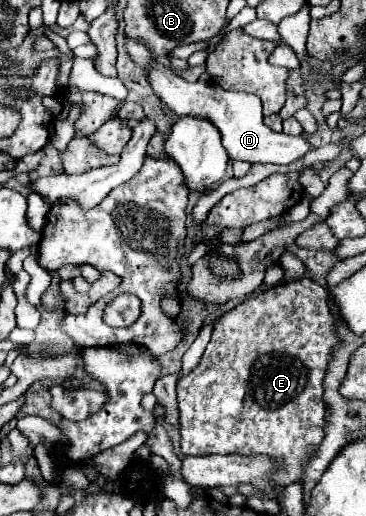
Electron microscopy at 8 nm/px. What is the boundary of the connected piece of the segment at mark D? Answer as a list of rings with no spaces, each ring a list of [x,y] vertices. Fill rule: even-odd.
[[[126,39],[126,49],[132,55],[132,59],[146,69],[150,85],[154,93],[180,117],[196,115],[196,117],[206,117],[214,127],[222,133],[222,145],[230,153],[232,159],[238,161],[248,161],[248,163],[262,163],[262,165],[290,165],[304,157],[308,151],[312,151],[312,145],[304,137],[292,137],[286,133],[276,133],[272,131],[262,117],[262,103],[256,95],[252,93],[242,93],[242,91],[226,91],[212,81],[196,81],[188,83],[176,71],[166,69],[154,61],[150,51],[134,41]]]

